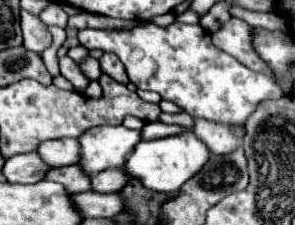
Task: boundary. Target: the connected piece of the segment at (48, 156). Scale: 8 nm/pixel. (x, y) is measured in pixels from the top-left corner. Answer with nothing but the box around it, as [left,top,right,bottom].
[37,139,79,167]

